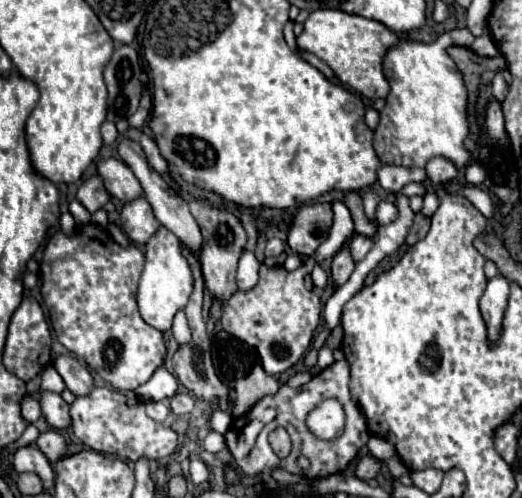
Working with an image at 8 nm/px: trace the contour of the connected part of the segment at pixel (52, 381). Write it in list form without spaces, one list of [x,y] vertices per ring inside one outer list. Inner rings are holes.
[[[47,366],[41,374],[41,388],[39,390],[51,390],[51,392],[57,392],[61,394],[65,390],[65,384],[61,380],[61,376],[57,374],[57,370],[53,366]]]

